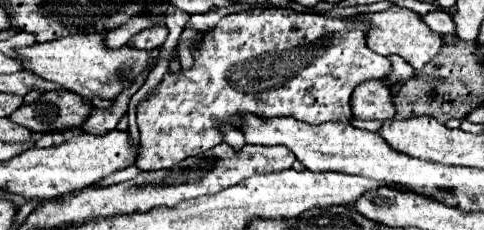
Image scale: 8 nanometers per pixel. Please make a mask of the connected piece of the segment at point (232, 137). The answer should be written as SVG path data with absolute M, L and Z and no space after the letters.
M222 128L222 138L224 138L224 142L226 144L230 144L232 148L240 148L240 146L244 146L246 144L246 140L244 140L244 136L236 130L236 128L228 128L228 130L224 130Z

